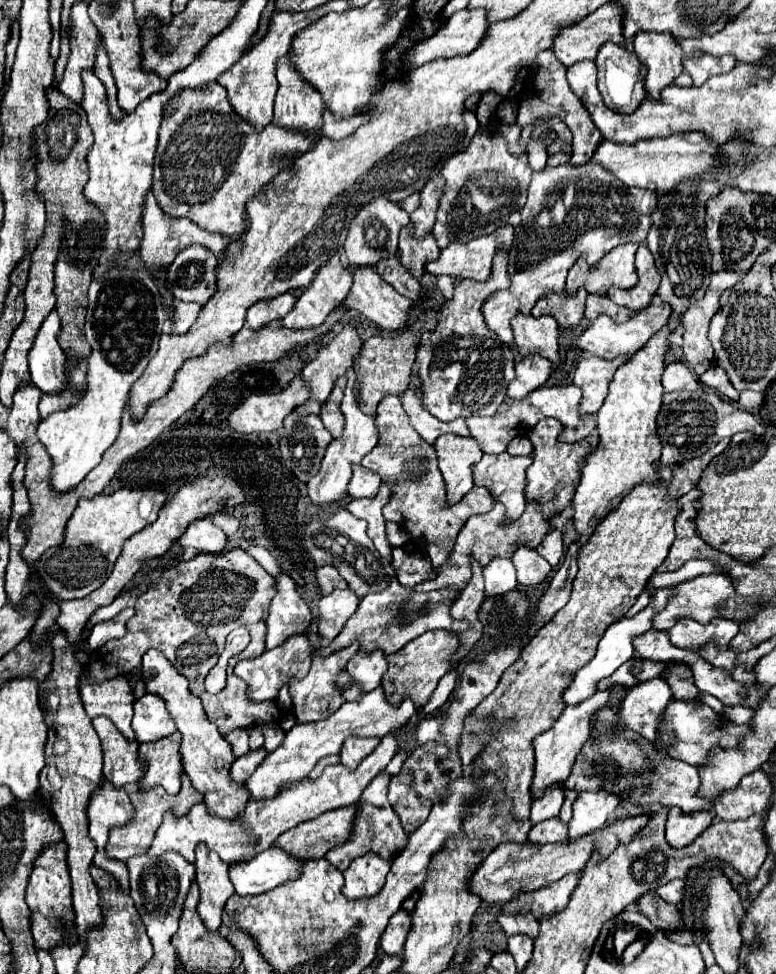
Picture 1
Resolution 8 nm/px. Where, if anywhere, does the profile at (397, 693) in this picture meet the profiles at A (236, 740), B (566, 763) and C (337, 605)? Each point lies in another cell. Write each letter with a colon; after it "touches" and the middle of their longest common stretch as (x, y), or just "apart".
A: apart
B: apart
C: apart

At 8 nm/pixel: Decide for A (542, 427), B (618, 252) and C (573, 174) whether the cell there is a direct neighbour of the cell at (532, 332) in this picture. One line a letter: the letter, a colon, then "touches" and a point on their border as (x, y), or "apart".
A: apart
B: apart
C: touches (511, 324)

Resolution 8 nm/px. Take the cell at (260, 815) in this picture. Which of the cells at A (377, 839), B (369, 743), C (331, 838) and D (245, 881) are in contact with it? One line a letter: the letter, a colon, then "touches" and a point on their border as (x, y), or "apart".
A: touches (367, 785)
B: touches (360, 760)
C: touches (311, 819)
D: touches (252, 856)

